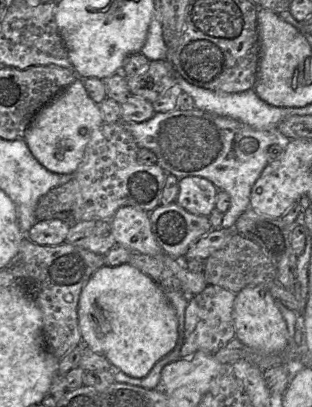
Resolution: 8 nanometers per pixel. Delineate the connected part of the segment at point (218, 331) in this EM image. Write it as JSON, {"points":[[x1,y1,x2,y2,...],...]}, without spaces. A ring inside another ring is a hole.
{"points":[[208,285,201,293,189,297,185,311,184,340,180,358,190,358,198,351,214,354,235,338,233,306,236,294,217,285]]}

